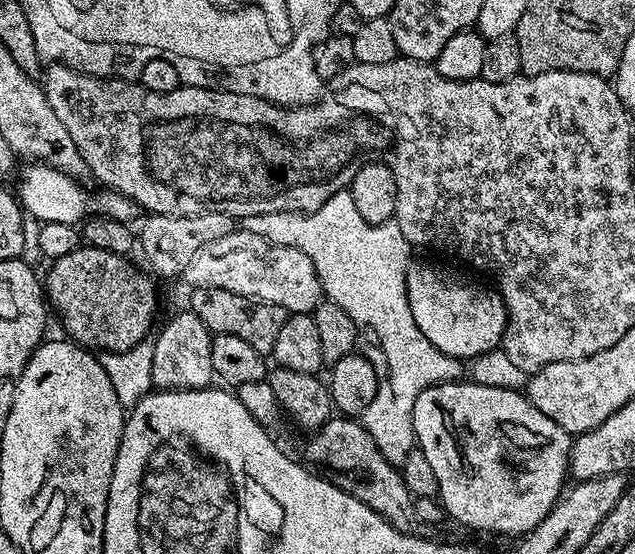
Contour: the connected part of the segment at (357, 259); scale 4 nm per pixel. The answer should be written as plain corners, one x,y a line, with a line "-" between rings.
339,190
317,210
309,210
306,214
288,212
259,214
243,219
242,226
243,229
254,232
266,240
283,246
298,246
302,252
306,252
306,256
310,256
314,264
314,270
318,272
320,286
324,289
324,298
338,304
338,308
342,308
342,312
346,312
350,320
354,320
359,337
363,339
362,353
370,360
370,364
374,364
374,372
378,376
378,392
370,408
363,412
363,426
386,461
393,464
404,463
407,454
417,447
416,426
412,422
414,400
423,390
430,390
439,382
457,381
461,377
462,362
461,359
446,356
445,350
434,348
434,344
426,340
423,326
416,323
416,311
410,308
406,292
406,276
413,261
414,250
408,238
402,236
400,222
393,220
382,224
370,224
362,220
358,208
354,208
351,193
348,190

